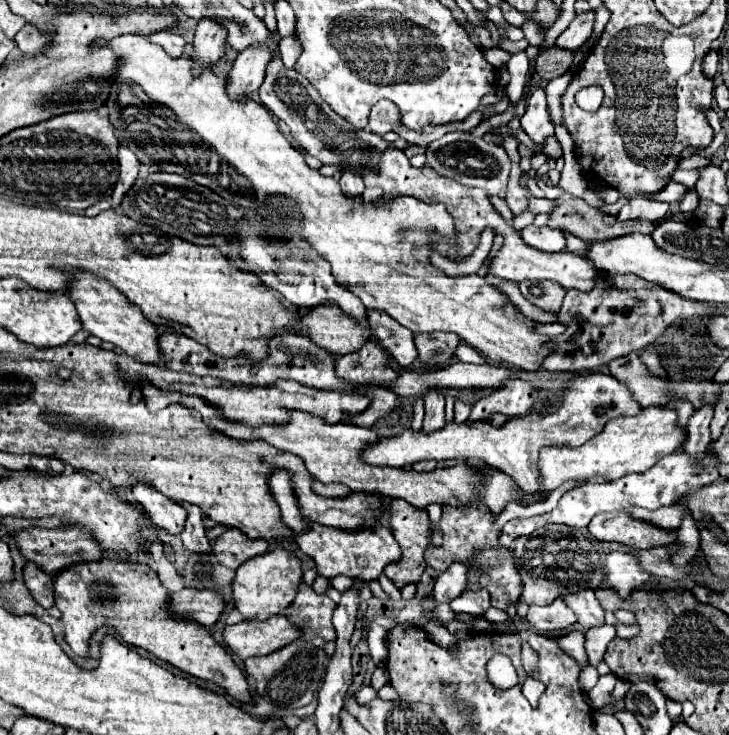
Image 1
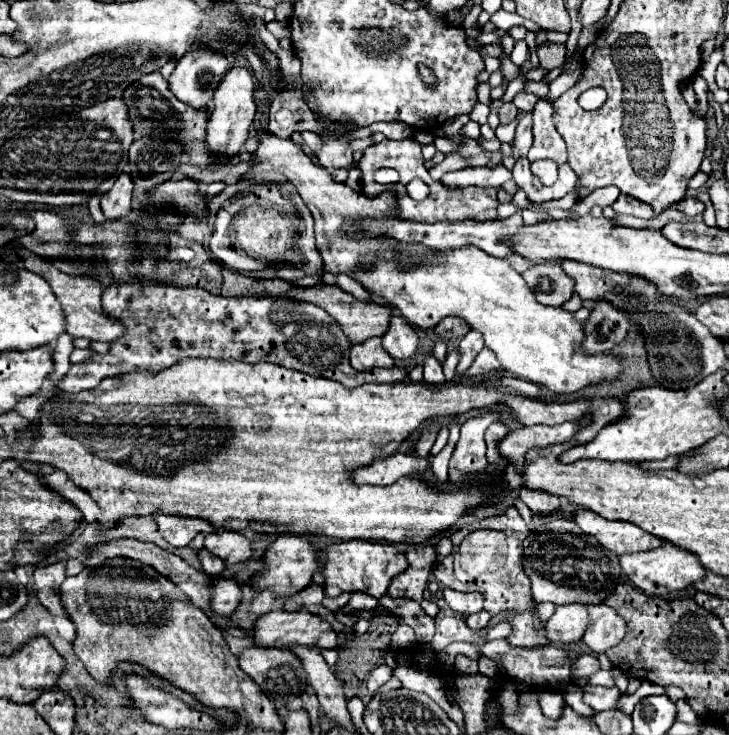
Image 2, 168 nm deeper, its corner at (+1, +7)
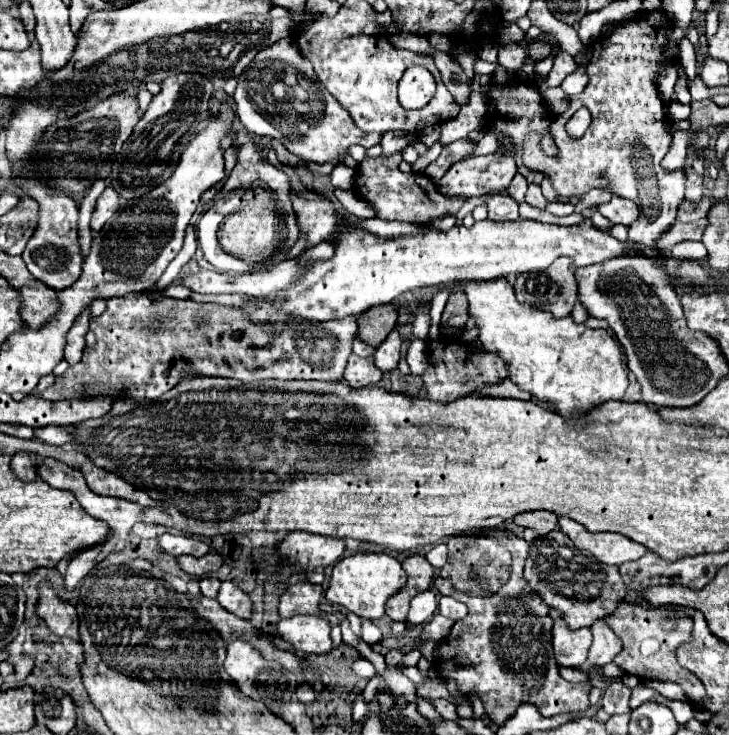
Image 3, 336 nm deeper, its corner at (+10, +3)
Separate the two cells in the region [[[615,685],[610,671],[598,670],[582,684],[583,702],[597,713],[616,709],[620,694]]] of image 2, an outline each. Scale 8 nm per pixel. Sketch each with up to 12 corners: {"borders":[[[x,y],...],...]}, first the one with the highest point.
{"borders":[[[598,670],[588,678],[589,685],[616,687],[610,671]],[[582,684],[583,702],[595,712],[616,709],[617,687]]]}

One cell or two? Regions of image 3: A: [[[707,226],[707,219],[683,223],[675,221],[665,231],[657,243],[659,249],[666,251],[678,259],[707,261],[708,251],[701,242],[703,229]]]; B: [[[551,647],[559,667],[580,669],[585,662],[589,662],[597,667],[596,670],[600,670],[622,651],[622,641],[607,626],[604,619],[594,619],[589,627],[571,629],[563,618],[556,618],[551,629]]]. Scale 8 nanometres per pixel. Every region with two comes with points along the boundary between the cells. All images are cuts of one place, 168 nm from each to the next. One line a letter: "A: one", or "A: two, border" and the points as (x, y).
A: two, border (700, 241), (693, 239), (678, 241), (669, 252)
B: two, border (589, 626), (592, 638), (586, 655), (587, 661)

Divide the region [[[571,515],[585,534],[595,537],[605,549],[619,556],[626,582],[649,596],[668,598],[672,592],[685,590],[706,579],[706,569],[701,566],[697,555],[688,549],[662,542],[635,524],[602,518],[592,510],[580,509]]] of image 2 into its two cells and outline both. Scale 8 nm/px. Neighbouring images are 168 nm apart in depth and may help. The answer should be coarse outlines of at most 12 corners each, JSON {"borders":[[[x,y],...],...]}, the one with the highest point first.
{"borders":[[[592,510],[571,515],[617,556],[648,552],[660,538]],[[670,542],[619,556],[626,582],[666,597],[706,579],[697,555]]]}

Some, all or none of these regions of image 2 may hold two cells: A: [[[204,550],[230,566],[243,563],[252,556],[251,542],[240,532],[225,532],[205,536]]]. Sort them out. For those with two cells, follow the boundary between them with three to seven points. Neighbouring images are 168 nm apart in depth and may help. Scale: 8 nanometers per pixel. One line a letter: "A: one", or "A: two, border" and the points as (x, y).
A: one

